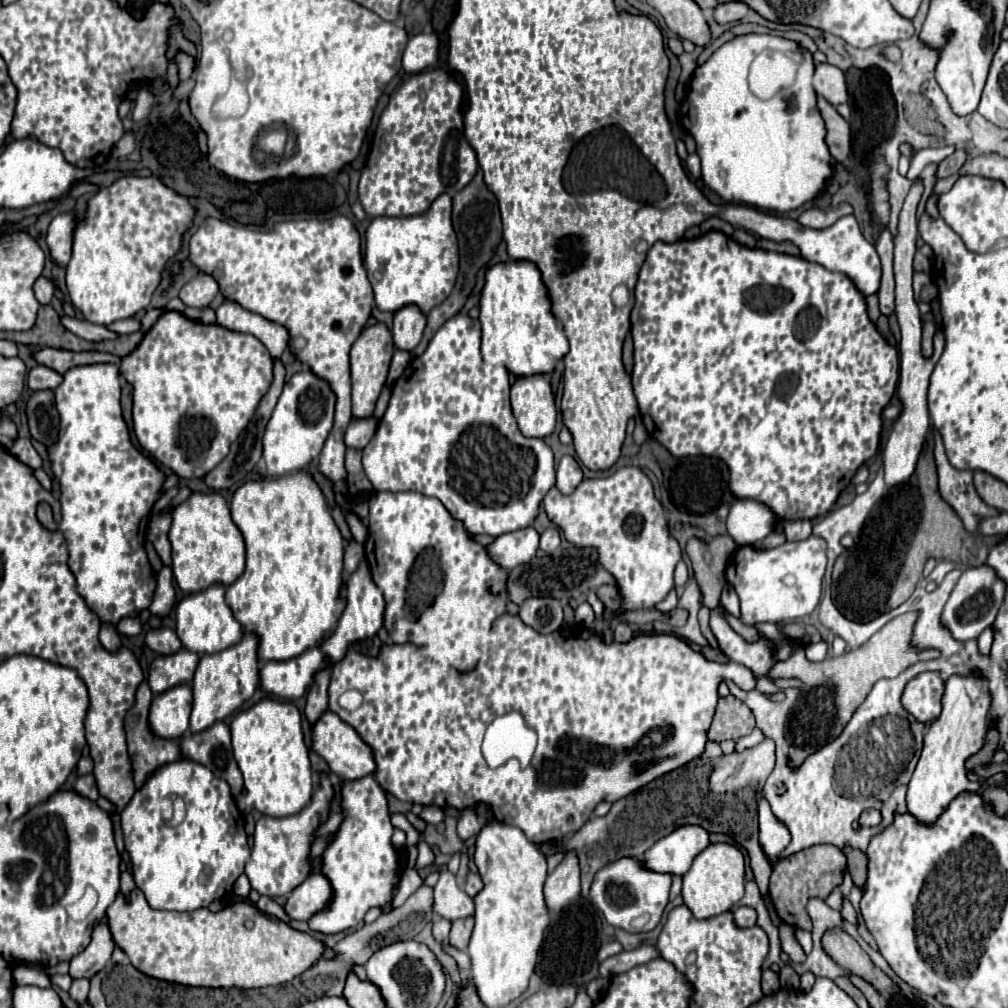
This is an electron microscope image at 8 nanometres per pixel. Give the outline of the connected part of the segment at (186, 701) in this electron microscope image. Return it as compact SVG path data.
M179 684L151 702L149 726L161 738L179 738L189 730L193 692L189 684Z

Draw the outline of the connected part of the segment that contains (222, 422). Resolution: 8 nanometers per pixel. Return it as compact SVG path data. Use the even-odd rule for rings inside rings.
M163 312L159 316L159 320L153 324L153 328L145 334L145 338L141 340L141 344L127 356L121 358L121 364L119 364L119 372L121 376L133 386L133 430L135 430L135 436L141 444L143 450L147 450L155 460L159 460L163 466L169 466L179 478L203 478L209 470L213 470L229 452L229 444L235 442L235 438L239 436L239 432L247 426L247 422L251 420L251 416L255 414L255 408L261 400L261 396L267 392L267 388L271 386L271 380L273 380L273 358L271 354L267 352L267 348L251 334L241 334L241 332L233 332L233 330L227 330L219 324L201 324L197 320L189 320L185 314L181 312Z

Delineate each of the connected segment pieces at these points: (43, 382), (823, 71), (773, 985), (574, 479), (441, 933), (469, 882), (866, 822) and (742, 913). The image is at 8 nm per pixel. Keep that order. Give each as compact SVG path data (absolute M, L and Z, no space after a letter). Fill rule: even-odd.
M35 366L27 374L27 384L31 390L55 390L63 382L63 376L47 366Z
M817 64L815 76L813 76L813 88L817 94L825 96L827 102L833 106L847 102L847 84L845 74L831 64Z
M773 970L763 972L763 986L767 986L767 996L775 994L779 990L779 976Z
M563 456L557 464L557 488L563 494L571 494L579 482L583 480L583 472L579 462L573 456Z
M435 918L435 922L433 922L433 938L437 942L443 942L449 936L449 930L451 930L451 922L449 920Z
M469 870L469 874L467 874L467 880L465 880L465 892L473 898L481 888L483 888L483 882L481 882L481 878L479 878L479 874L477 872L473 872L473 870Z
M865 810L861 816L859 816L859 826L877 826L881 822L881 814L879 810Z
M737 906L733 916L735 916L735 924L741 928L755 926L755 922L757 922L757 912L755 912L755 908L749 908L749 906Z

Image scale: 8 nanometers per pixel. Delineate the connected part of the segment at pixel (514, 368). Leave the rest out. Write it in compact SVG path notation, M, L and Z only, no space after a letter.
M529 260L499 262L485 272L485 286L479 298L479 322L483 330L483 360L505 366L515 376L551 374L557 360L569 350L563 326L551 312L551 298L541 272Z

